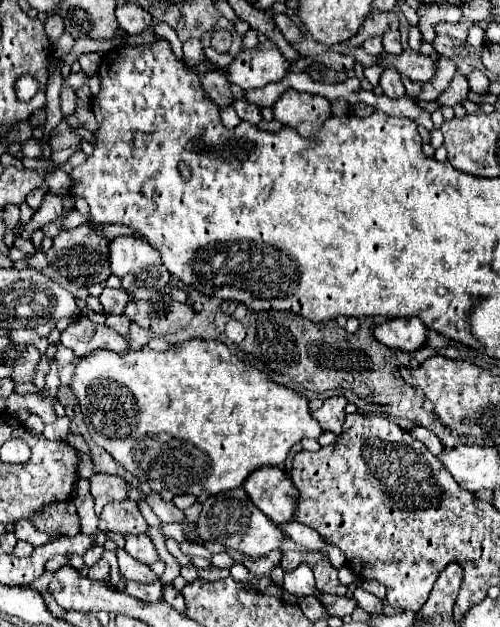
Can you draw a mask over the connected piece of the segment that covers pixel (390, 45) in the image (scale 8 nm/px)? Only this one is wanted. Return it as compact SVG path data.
M390 30L384 34L384 50L398 54L402 52L402 44L400 44L400 32L398 30Z

